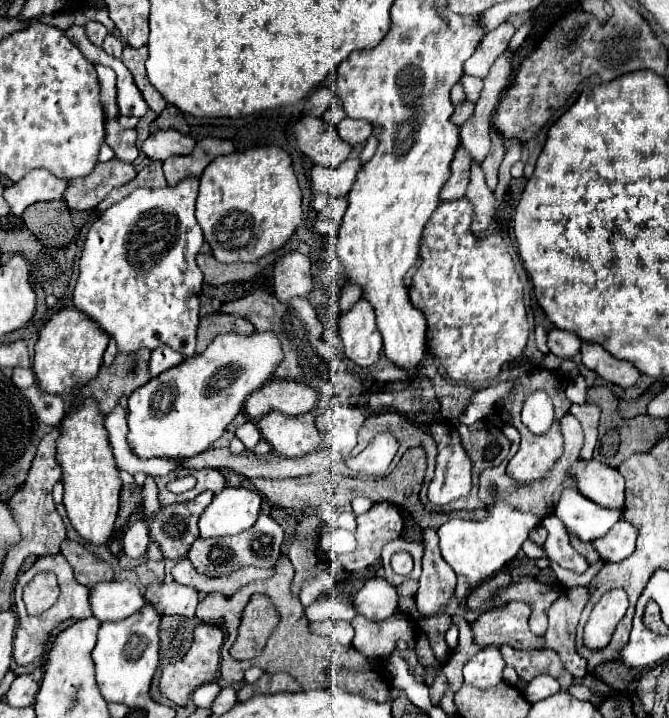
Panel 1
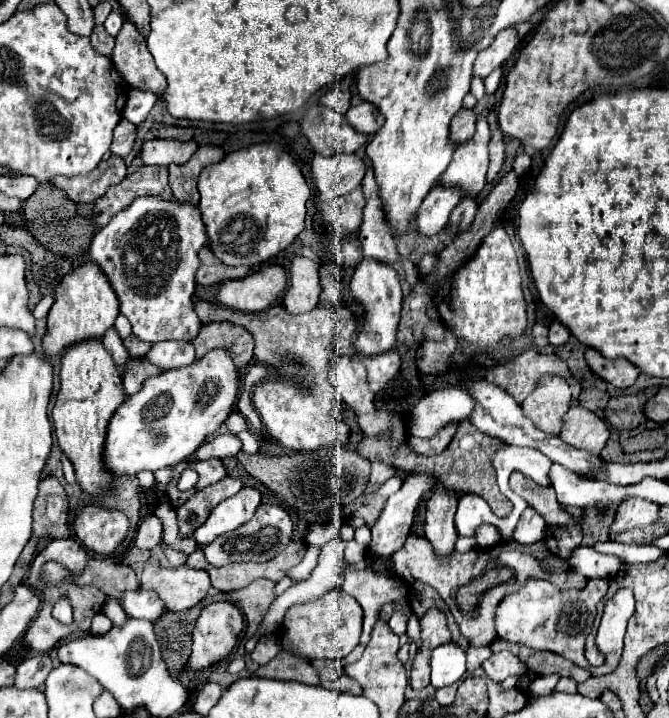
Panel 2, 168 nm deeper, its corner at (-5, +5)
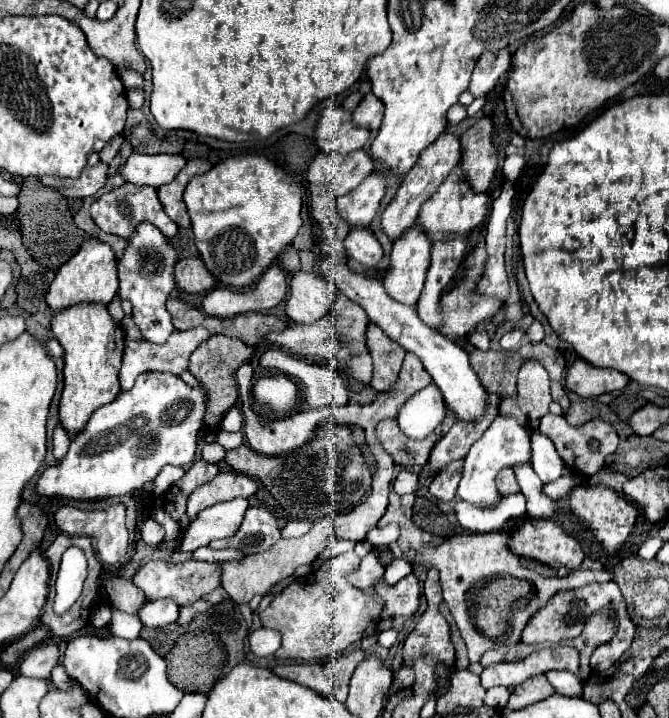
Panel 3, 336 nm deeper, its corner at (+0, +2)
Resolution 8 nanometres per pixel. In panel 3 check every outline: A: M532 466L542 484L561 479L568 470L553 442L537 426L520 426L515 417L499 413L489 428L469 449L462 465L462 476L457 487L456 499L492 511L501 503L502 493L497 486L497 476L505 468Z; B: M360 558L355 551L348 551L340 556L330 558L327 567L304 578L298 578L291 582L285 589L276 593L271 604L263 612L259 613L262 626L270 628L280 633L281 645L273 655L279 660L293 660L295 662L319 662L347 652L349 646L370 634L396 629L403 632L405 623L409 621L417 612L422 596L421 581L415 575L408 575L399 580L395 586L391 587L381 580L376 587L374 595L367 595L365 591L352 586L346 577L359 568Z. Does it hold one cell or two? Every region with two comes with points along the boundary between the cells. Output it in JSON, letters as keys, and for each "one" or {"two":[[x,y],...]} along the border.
{"A":{"two":[[527,428],[530,447],[532,465]]},"B":"one"}

